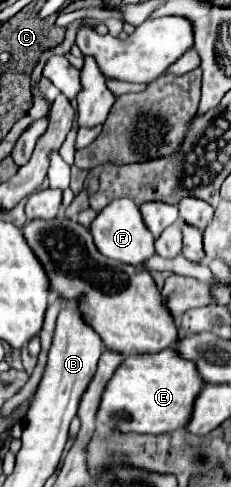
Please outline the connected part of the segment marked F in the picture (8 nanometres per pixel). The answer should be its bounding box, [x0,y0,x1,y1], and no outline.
[90,198,154,266]

